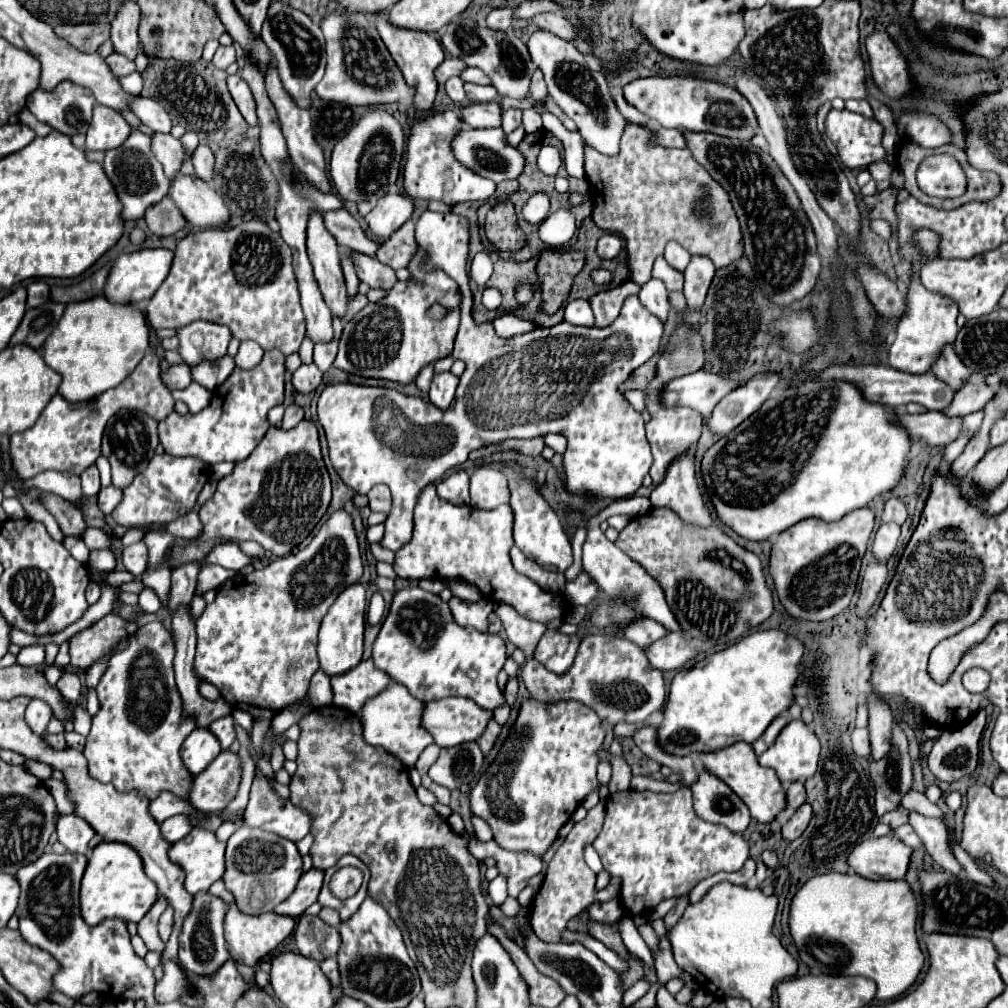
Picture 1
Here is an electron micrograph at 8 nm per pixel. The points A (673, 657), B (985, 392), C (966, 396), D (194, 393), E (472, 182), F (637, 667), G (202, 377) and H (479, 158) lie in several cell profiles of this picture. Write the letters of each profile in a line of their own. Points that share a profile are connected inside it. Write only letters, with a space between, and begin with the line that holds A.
A
B C
D
E
F
G
H

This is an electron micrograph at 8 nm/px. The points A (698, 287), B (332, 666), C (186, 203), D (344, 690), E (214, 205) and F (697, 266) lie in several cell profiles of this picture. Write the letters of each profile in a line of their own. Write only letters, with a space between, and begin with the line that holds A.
A F
B
C E
D

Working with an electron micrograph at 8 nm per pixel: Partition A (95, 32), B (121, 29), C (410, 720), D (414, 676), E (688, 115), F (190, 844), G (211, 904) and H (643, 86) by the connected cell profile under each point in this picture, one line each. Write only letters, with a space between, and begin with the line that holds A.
A
B
C
D
E H
F
G

